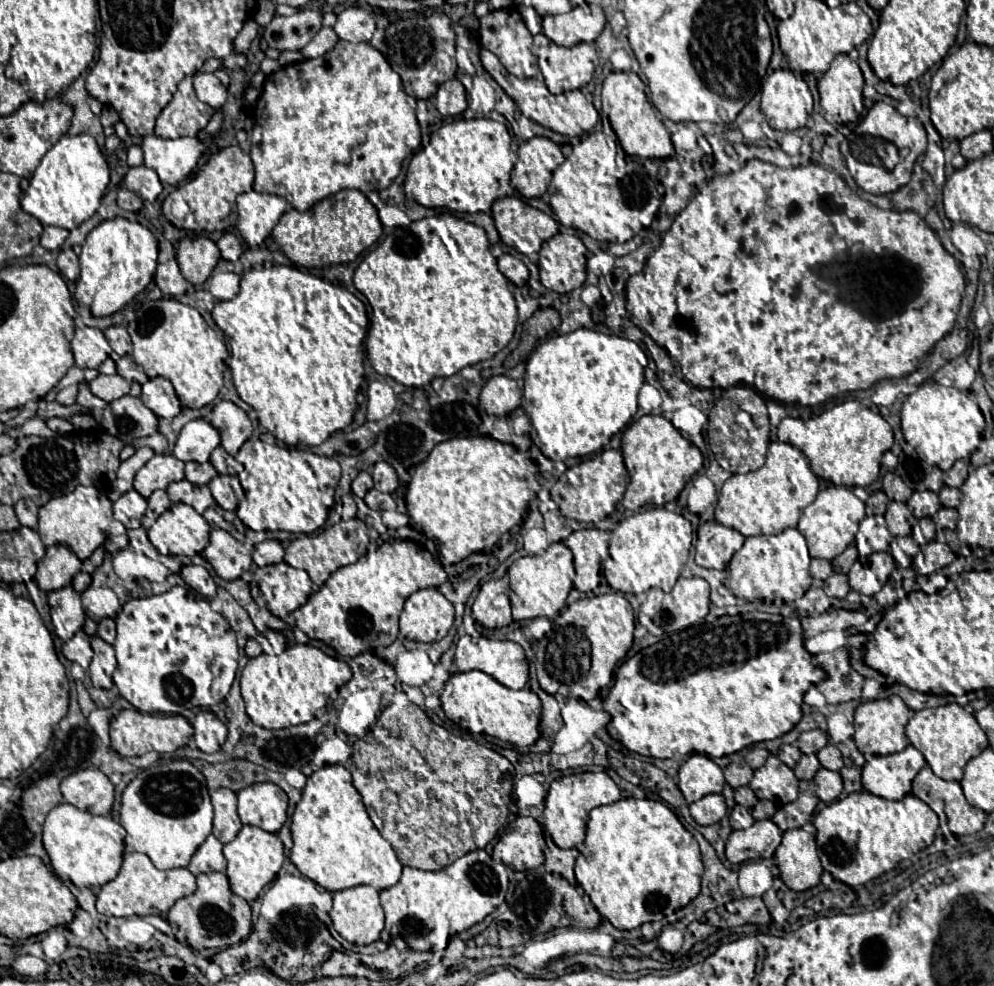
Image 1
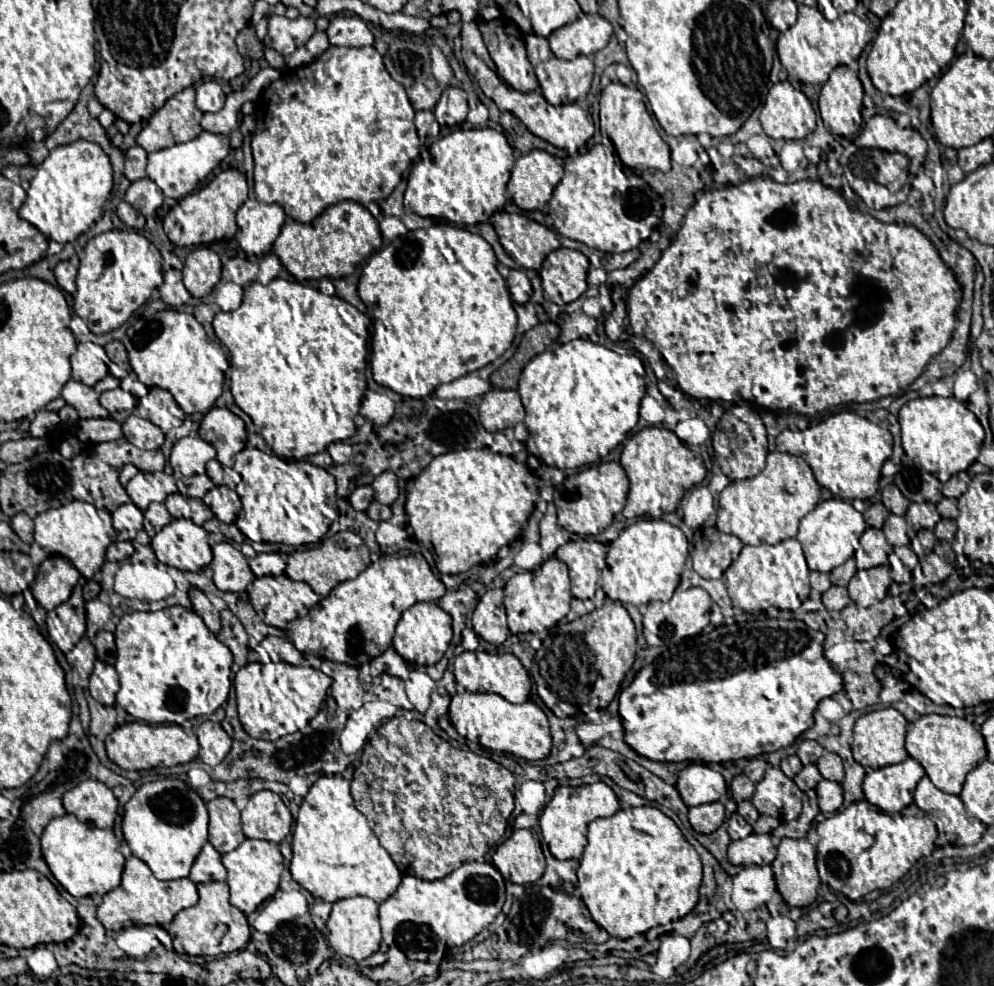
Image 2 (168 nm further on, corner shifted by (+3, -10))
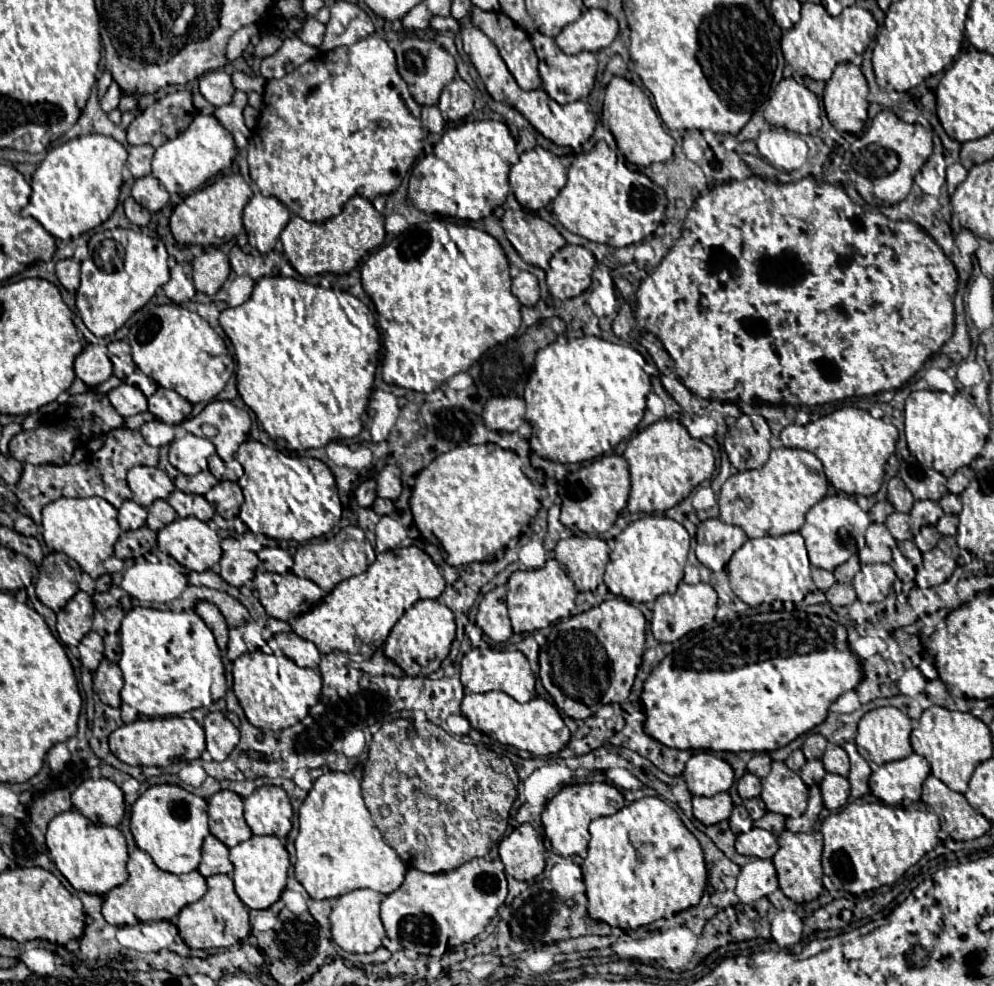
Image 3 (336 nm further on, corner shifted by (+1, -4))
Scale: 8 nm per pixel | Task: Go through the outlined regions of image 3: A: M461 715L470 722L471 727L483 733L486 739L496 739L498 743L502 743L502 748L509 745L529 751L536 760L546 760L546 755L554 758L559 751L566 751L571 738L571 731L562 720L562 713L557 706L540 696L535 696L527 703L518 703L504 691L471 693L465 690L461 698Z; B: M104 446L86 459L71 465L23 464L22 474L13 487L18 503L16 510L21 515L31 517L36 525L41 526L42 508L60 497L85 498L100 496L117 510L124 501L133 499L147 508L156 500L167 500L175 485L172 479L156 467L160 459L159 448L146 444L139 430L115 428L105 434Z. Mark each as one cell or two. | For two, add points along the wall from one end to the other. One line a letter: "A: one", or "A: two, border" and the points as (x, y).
A: one
B: two, border (155, 466), (139, 464), (133, 466), (126, 473), (127, 485), (133, 498)

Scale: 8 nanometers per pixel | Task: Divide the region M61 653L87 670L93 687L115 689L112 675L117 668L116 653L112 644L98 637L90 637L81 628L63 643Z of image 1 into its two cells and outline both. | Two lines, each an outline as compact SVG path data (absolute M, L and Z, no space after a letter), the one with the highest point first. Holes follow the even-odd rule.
M81 628L71 639L63 643L61 653L67 660L72 661L72 663L78 663L83 669L88 670L93 657L90 636Z
M90 637L90 645L93 650L91 664L87 670L93 687L101 689L115 689L112 675L117 668L116 653L112 644L98 637Z

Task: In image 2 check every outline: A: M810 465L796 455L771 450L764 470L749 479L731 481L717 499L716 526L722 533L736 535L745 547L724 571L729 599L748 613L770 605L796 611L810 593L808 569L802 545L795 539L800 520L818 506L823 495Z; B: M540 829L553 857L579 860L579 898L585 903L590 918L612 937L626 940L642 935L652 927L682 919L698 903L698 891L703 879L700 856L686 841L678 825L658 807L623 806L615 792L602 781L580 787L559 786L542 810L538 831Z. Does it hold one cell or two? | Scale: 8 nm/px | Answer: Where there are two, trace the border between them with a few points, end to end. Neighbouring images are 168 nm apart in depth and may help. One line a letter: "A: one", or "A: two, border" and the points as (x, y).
A: two, border (794, 538), (784, 538), (775, 544), (762, 542), (757, 545), (747, 544), (745, 546)
B: two, border (622, 807), (609, 816), (595, 818), (587, 825), (586, 843), (581, 857), (578, 859)

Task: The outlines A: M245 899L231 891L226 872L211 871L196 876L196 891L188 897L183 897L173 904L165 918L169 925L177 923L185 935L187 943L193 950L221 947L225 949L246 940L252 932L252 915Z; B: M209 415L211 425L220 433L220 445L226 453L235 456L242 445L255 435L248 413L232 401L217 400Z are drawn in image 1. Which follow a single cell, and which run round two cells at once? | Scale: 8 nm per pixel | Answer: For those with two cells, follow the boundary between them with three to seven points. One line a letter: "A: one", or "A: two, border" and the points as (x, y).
A: one
B: one

